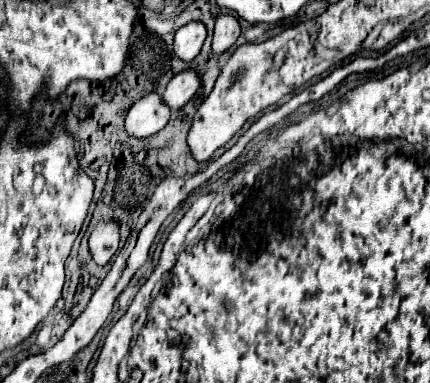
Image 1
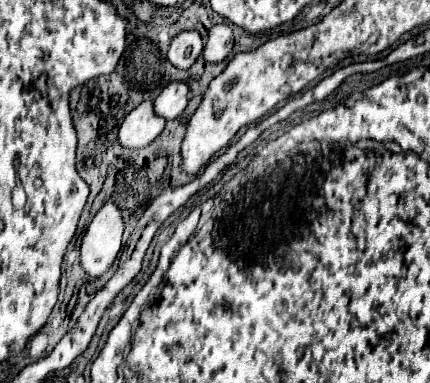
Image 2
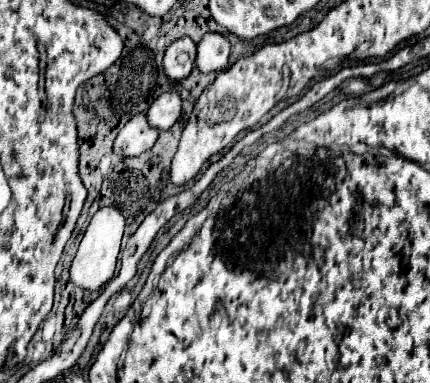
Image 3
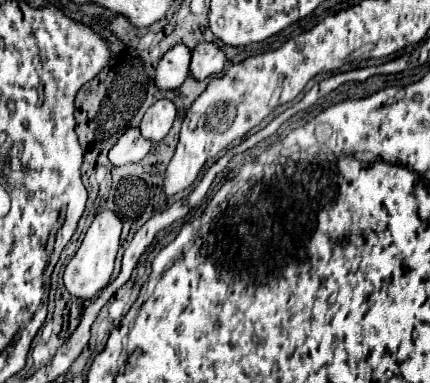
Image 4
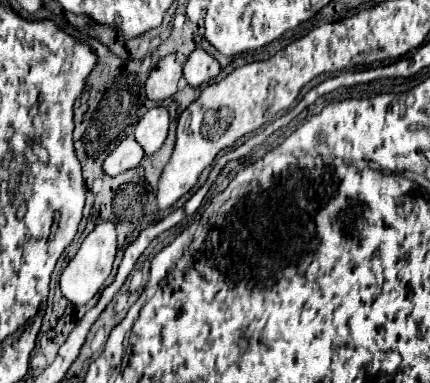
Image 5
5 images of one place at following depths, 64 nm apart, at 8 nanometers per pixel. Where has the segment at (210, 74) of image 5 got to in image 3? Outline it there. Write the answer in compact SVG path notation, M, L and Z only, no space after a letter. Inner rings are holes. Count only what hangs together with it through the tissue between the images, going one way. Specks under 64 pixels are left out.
M208 32L200 42L198 42L198 58L196 58L196 68L200 72L212 72L212 70L222 70L228 64L230 56L230 40L222 32Z

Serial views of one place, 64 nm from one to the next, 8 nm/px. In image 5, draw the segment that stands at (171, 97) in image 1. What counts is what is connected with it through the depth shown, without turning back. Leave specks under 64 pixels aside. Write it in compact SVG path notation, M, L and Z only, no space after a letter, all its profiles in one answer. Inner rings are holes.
M154 106L142 116L134 136L142 144L146 156L154 154L164 144L168 136L168 126L170 126L170 114L168 108L164 106Z

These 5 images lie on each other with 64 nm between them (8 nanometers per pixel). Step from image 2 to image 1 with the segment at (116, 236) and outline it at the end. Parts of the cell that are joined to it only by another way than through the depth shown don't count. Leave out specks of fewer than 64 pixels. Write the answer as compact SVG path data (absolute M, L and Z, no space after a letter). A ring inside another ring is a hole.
M100 222L90 236L90 252L98 266L104 266L118 250L120 228L116 222Z

